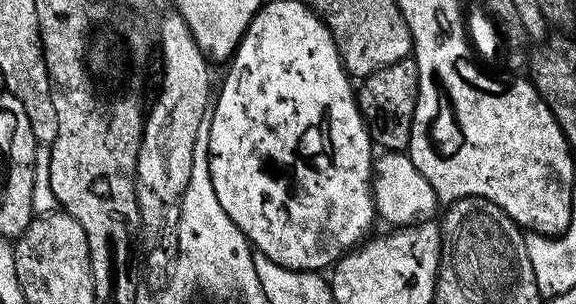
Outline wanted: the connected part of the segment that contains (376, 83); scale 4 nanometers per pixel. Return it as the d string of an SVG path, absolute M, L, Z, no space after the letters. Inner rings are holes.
M412 59L379 67L379 71L375 71L360 82L356 90L357 106L361 118L365 120L365 126L369 128L369 138L373 140L374 146L385 151L408 150L418 91L417 65Z

